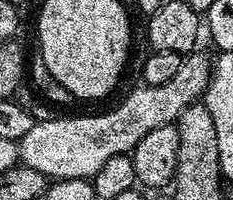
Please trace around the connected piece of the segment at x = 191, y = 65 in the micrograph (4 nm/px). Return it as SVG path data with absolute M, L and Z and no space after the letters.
M197 50L188 53L184 57L178 74L174 74L174 78L170 78L170 82L162 82L162 86L150 86L149 84L139 86L140 88L134 89L117 108L112 108L109 112L102 113L101 116L60 116L57 120L37 119L36 124L30 126L26 138L18 141L19 163L30 170L38 170L38 174L47 176L52 182L88 180L94 174L98 174L98 169L108 159L114 158L114 154L131 153L139 140L146 134L150 134L150 130L158 130L158 126L175 124L176 119L182 114L182 110L186 110L186 106L197 103L203 97L212 77L213 61L207 60L202 52Z

